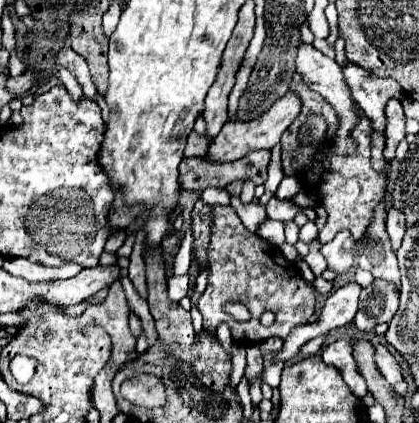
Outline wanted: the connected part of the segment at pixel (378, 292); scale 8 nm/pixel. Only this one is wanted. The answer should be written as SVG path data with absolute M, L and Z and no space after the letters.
M373 279L373 283L361 291L355 327L369 333L377 323L389 323L397 307L399 307L399 289L389 281Z

